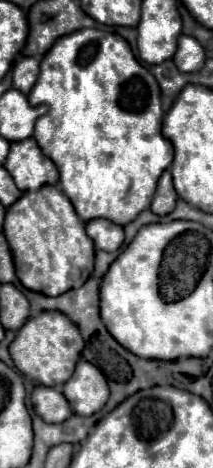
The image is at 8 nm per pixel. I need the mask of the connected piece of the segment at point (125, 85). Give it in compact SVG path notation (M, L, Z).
M83 28L61 36L43 56L39 78L27 98L31 106L47 106L47 112L35 122L33 138L57 166L61 190L73 202L83 222L105 218L125 226L149 208L159 176L173 162L173 146L161 131L164 111L159 84L137 62L125 38L99 28Z

